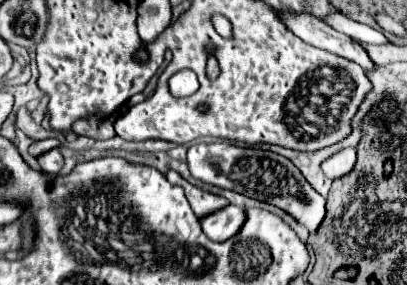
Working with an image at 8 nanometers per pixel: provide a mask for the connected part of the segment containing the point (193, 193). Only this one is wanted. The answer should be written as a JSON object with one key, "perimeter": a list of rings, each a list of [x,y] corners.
{"perimeter":[[[168,171],[166,177],[168,177],[168,181],[170,181],[172,185],[180,185],[180,187],[184,189],[186,199],[190,201],[192,211],[194,211],[200,219],[202,219],[202,217],[208,217],[208,215],[214,213],[216,209],[224,209],[226,205],[230,205],[228,199],[218,197],[218,195],[212,195],[212,193],[206,193],[206,191],[194,187],[194,185],[190,185],[190,183],[188,183],[186,179],[182,179],[176,171]]]}

